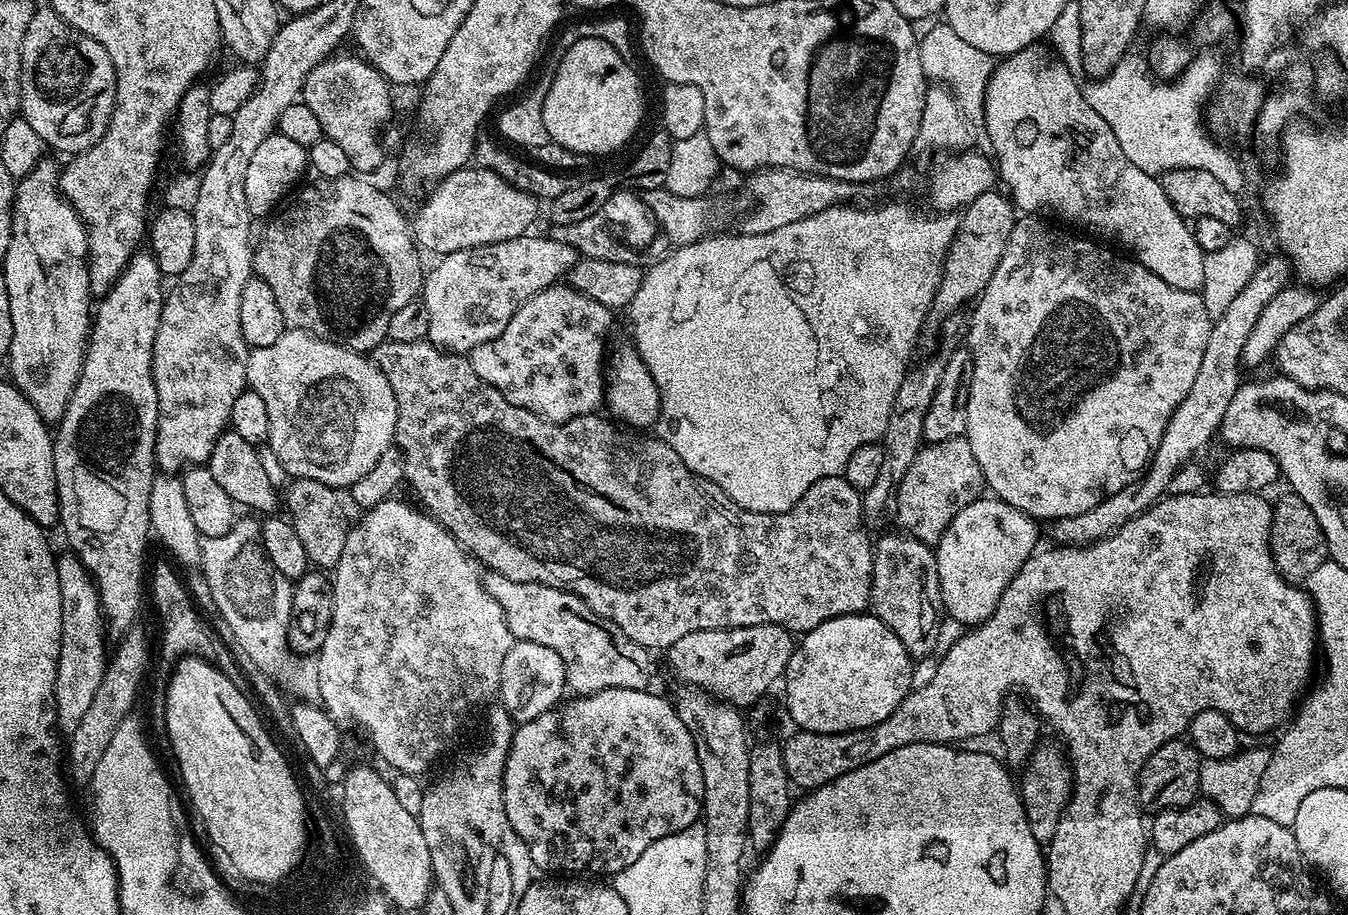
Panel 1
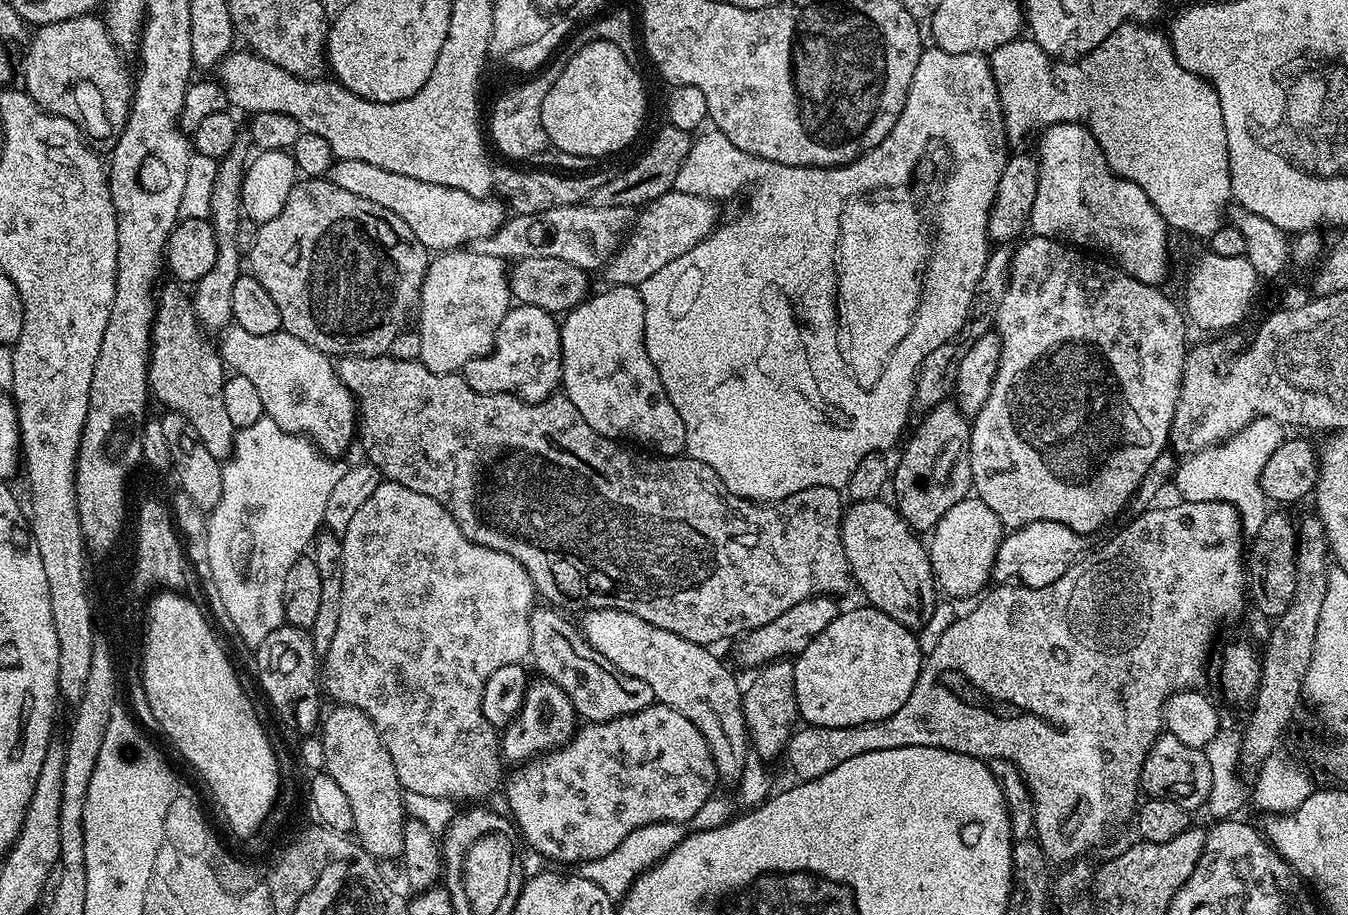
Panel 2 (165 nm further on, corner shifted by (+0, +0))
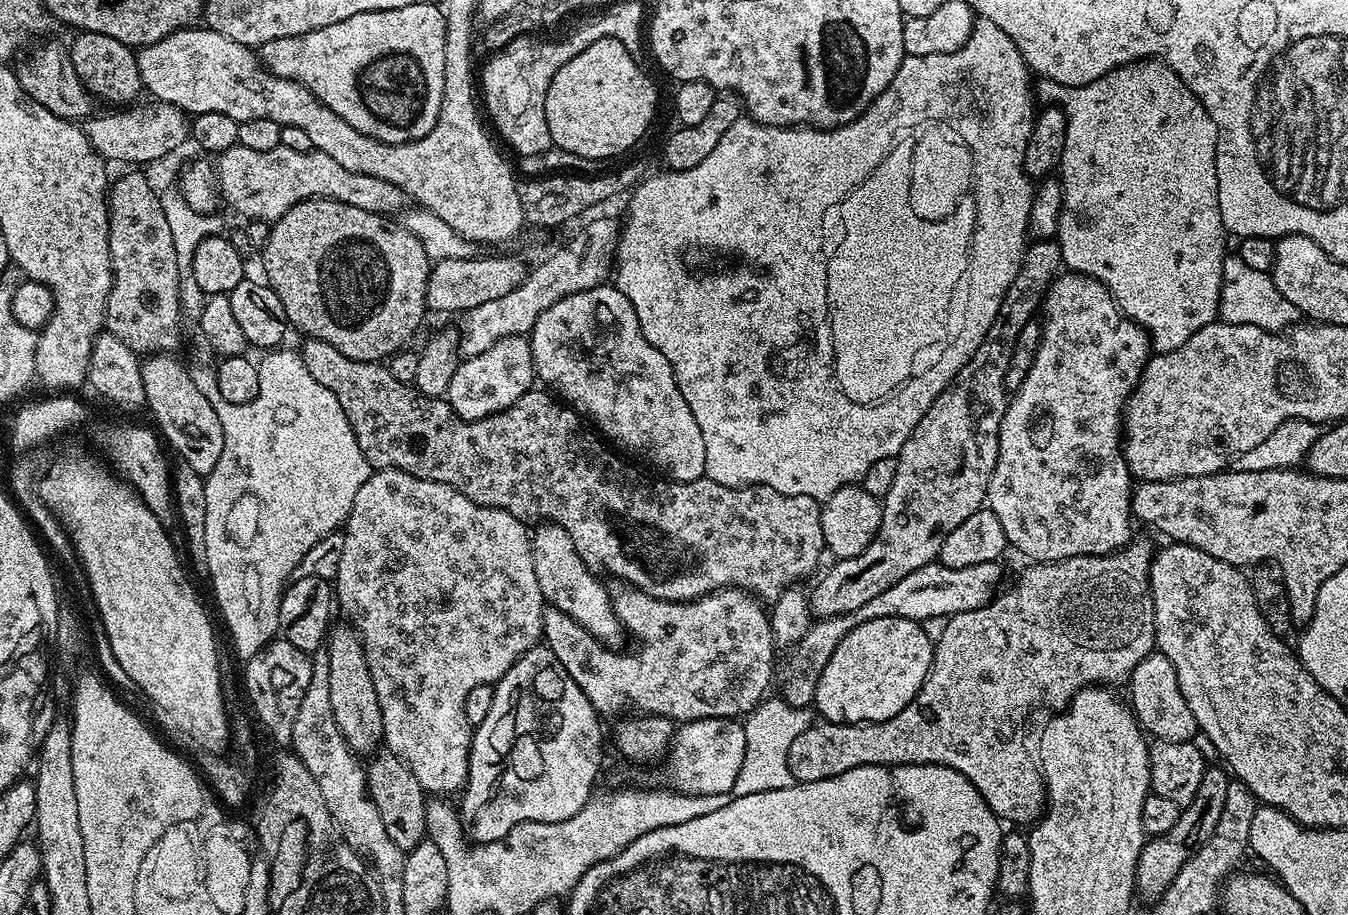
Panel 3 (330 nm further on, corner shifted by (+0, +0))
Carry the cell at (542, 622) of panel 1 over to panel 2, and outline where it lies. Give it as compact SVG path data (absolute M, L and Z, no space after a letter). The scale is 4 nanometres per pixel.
M552 606L543 607L533 607L530 614L530 642L532 643L530 660L531 663L536 663L536 668L540 671L537 673L543 679L557 684L572 699L574 710L581 721L594 724L606 722L619 716L629 716L638 710L646 710L653 704L656 700L654 690L650 690L650 686L646 686L646 682L642 682L642 678L634 678L634 674L626 674L622 670L618 670L618 666L614 666L614 662L610 662L610 658L598 654L598 650L594 650L594 646L590 646L590 642L585 640L579 627L575 623L571 624L560 613L563 611Z

